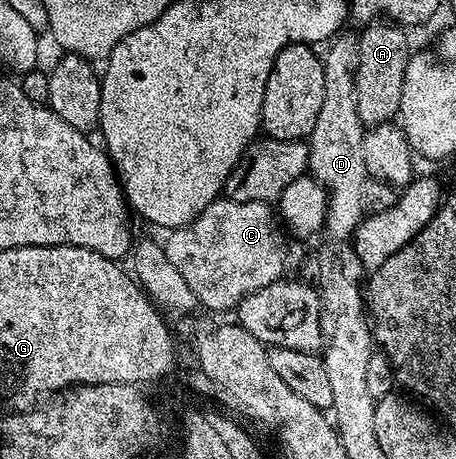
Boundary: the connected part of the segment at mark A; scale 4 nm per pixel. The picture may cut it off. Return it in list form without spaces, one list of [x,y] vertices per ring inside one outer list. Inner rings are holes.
[[[371,23],[358,37],[358,69],[354,86],[358,92],[358,114],[363,126],[384,125],[398,117],[400,95],[404,91],[404,71],[412,56],[407,30],[397,23]]]

